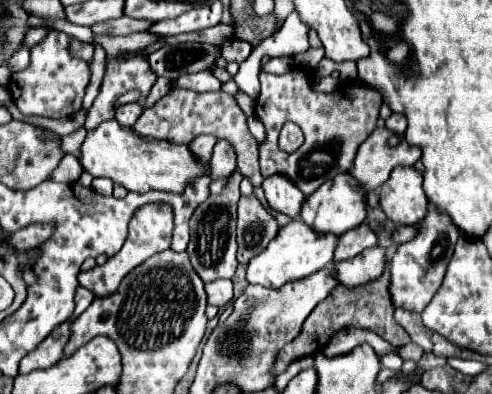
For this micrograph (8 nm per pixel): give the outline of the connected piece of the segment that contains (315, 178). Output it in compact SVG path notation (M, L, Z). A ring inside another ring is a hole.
M293 67L285 75L261 73L261 93L255 103L255 115L265 125L265 141L259 145L259 167L263 179L279 173L287 175L305 197L309 197L327 179L347 173L353 165L359 145L371 135L379 119L381 95L373 89L357 87L353 83L339 85L333 93L315 93L311 89L311 73ZM293 121L305 133L305 143L295 153L285 153L277 145L281 127Z

